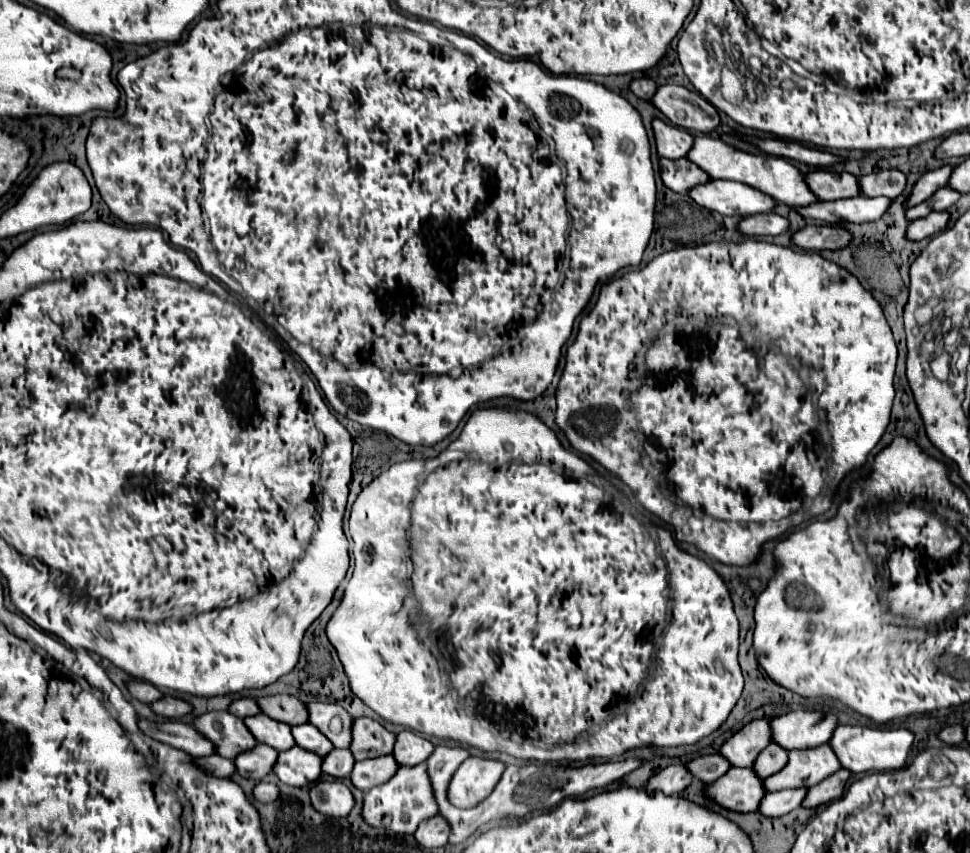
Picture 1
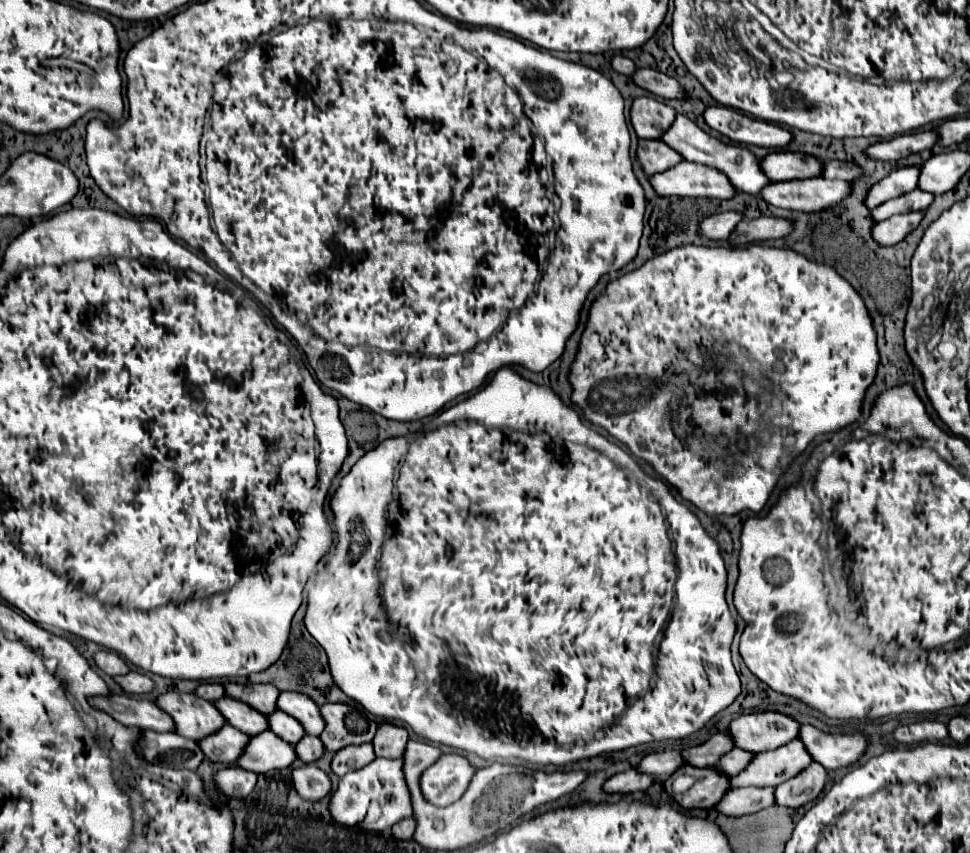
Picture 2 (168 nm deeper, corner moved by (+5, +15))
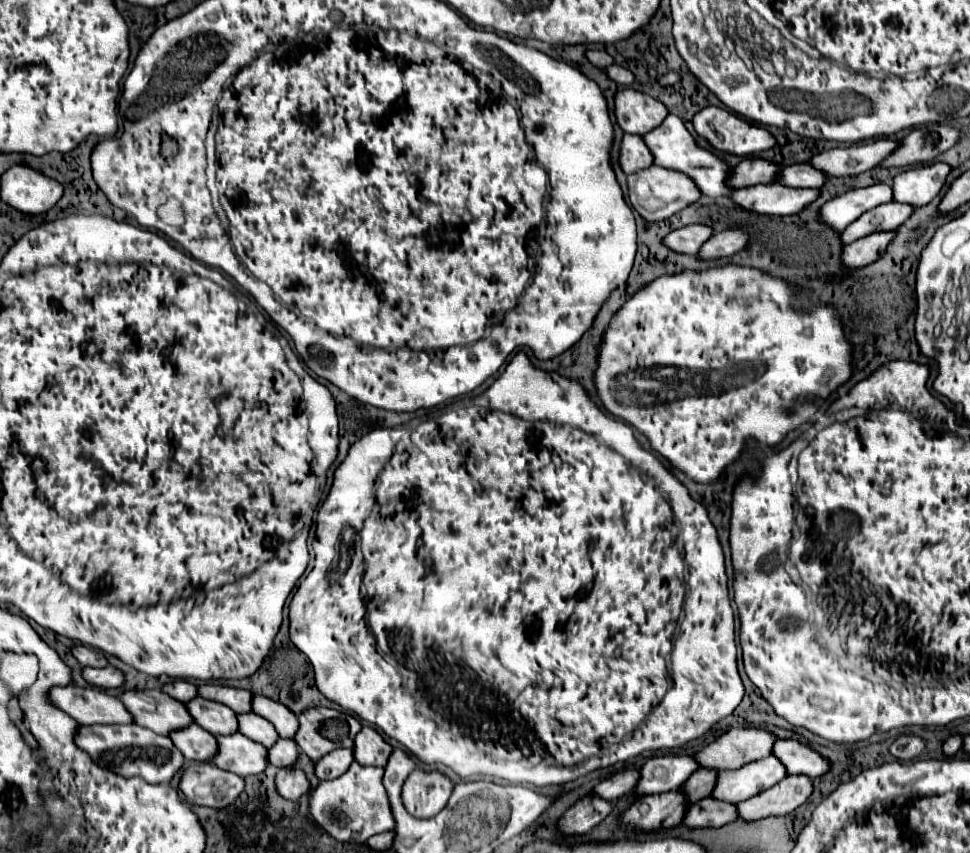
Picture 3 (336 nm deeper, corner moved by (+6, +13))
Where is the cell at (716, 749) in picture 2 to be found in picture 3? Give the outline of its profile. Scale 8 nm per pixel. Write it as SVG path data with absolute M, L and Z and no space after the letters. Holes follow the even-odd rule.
M656 756L650 758L640 768L640 778L632 788L638 798L644 794L664 794L668 790L680 788L688 776L696 770L696 760L692 756Z

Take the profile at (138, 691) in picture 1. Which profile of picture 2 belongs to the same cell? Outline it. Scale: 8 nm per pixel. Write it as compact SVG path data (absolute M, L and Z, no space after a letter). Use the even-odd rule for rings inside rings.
M101 650L95 654L95 662L109 676L123 676L125 672L129 672L129 666L125 664L125 660L115 652L103 652Z

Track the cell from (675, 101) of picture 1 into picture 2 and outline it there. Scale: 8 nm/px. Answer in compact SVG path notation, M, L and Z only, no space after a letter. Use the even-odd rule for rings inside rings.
M639 68L633 74L633 82L641 88L645 88L647 92L665 98L665 100L685 100L689 98L689 94L685 92L685 88L681 88L681 84L673 78L667 76L659 70L649 70L649 68Z

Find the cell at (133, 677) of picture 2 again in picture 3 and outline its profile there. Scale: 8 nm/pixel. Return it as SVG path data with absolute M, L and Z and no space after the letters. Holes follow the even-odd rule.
M112 666L104 668L82 668L82 678L98 688L118 688L124 684L124 676L120 670Z

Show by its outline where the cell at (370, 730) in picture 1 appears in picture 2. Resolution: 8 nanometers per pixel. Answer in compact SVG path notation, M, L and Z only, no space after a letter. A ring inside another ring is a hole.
M325 704L321 712L327 720L327 728L319 738L329 752L337 752L349 744L371 742L377 734L379 722L351 704Z

